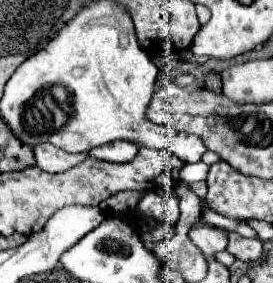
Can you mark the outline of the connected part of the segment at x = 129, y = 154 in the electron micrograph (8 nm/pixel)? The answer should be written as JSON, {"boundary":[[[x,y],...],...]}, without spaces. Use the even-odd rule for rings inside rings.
{"boundary":[[[114,141],[110,145],[100,145],[90,151],[90,157],[102,159],[102,161],[112,161],[112,163],[126,163],[132,161],[134,155],[138,153],[138,145],[130,141]]]}

